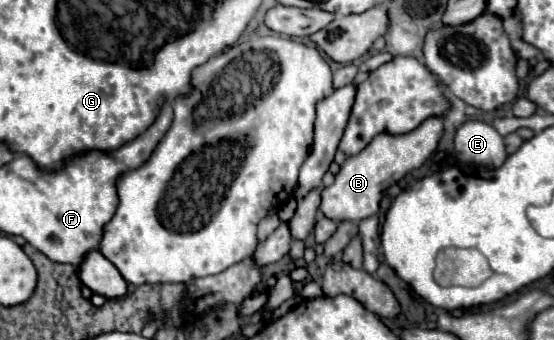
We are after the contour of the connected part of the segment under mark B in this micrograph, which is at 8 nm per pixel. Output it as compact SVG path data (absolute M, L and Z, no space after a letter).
M430 117L428 121L424 121L424 125L420 125L420 129L414 129L404 137L392 137L388 133L376 135L370 141L370 145L364 147L358 155L348 157L340 165L334 183L322 189L320 213L332 221L354 221L354 223L376 215L382 199L382 189L400 181L412 169L418 169L436 149L440 133L442 133L442 117Z

